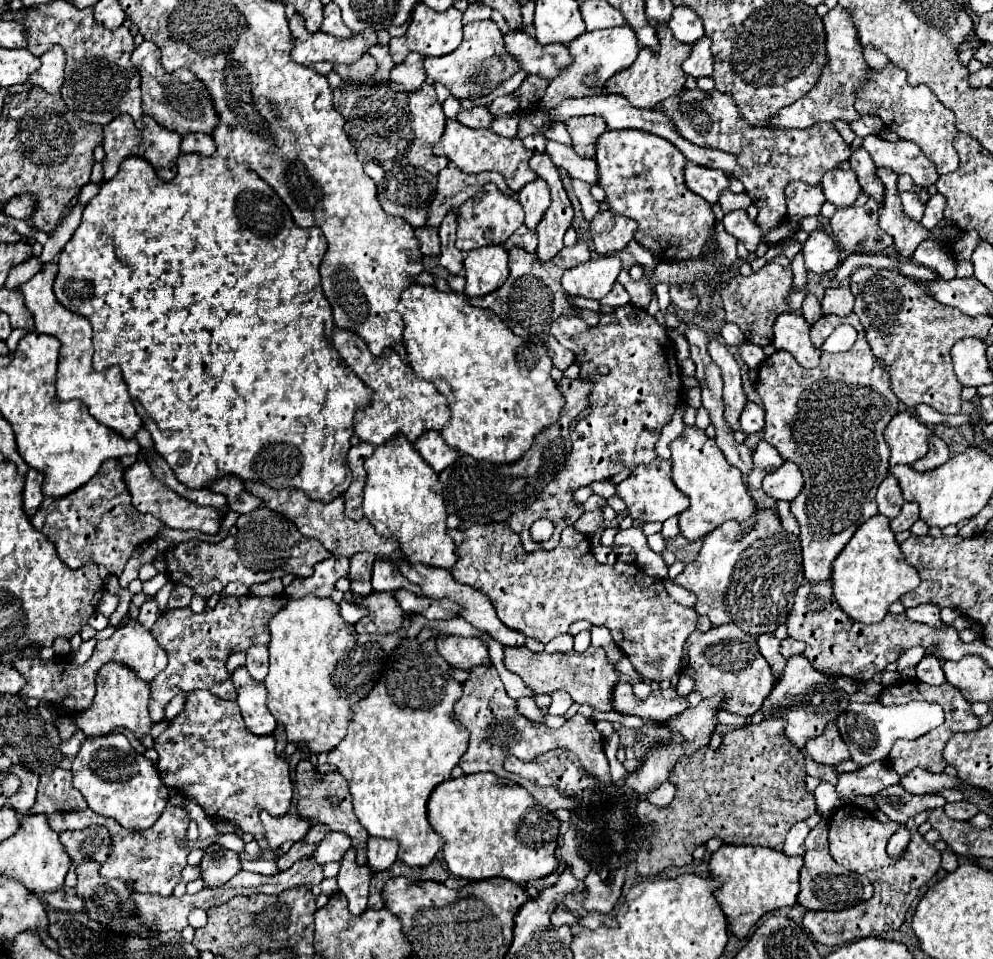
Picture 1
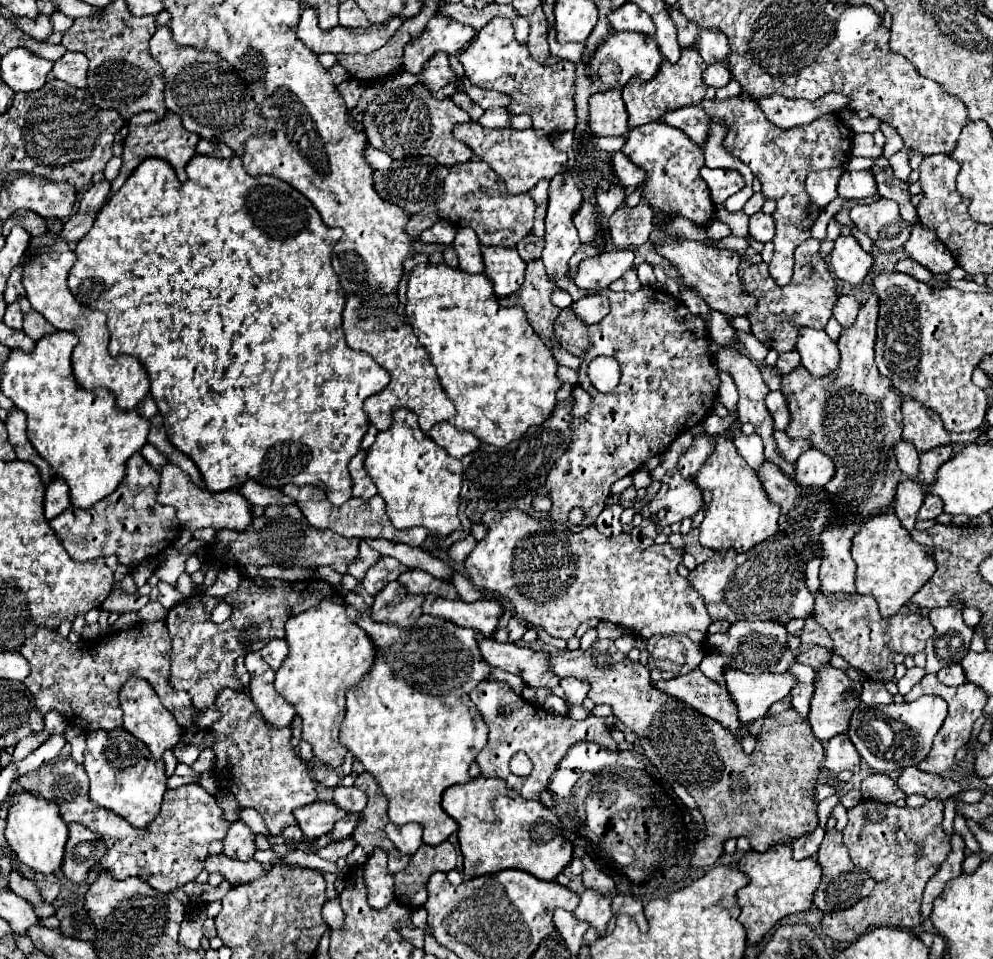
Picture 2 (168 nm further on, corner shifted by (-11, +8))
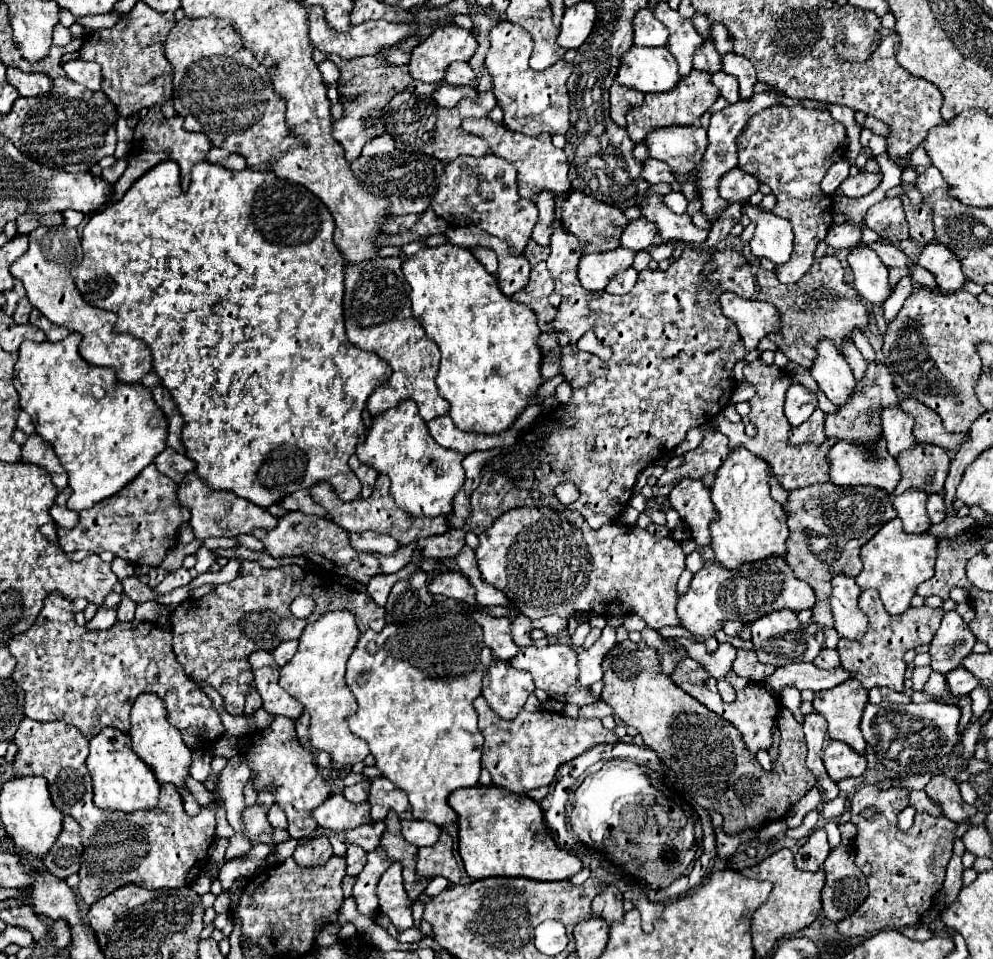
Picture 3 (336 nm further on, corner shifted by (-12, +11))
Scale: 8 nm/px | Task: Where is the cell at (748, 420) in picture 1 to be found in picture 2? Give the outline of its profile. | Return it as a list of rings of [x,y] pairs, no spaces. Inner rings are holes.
[[[781,390],[769,392],[769,396],[767,396],[765,402],[767,402],[769,412],[773,414],[775,430],[785,430],[787,424],[789,424],[789,408],[787,408],[787,400],[785,400],[783,392]]]

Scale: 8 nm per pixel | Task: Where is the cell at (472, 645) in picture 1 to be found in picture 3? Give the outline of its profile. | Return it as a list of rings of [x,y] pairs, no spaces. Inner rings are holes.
[[[546,645],[546,647],[520,647],[518,655],[514,659],[510,659],[510,667],[526,671],[532,675],[534,685],[538,689],[544,689],[552,699],[560,701],[560,703],[576,703],[576,705],[590,705],[596,701],[596,697],[592,697],[590,689],[582,689],[576,685],[576,677],[578,677],[578,667],[576,667],[576,649],[568,647],[568,645]]]

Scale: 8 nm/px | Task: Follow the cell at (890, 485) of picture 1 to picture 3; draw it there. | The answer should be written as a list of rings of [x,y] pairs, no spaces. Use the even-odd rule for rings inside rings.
[[[906,489],[906,493],[894,497],[894,509],[904,523],[906,533],[926,533],[930,519],[926,517],[926,493],[918,489]]]

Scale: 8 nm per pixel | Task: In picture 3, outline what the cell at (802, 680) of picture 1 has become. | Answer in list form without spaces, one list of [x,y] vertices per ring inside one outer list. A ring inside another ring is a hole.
[[[848,679],[834,689],[814,695],[814,709],[828,723],[830,739],[848,743],[858,753],[864,753],[866,741],[860,733],[860,717],[868,703],[868,691],[856,681]]]

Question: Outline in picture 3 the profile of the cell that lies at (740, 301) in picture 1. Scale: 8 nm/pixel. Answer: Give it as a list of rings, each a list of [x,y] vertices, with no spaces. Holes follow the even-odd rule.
[[[824,255],[820,261],[814,261],[810,271],[794,285],[782,285],[772,271],[764,271],[758,267],[756,271],[756,299],[768,301],[778,309],[780,331],[774,335],[766,335],[778,349],[794,363],[802,367],[810,367],[814,359],[814,345],[818,339],[828,337],[840,347],[840,341],[850,335],[854,327],[864,329],[868,325],[868,309],[858,299],[858,293],[844,283],[844,267],[834,255]],[[794,297],[794,299],[792,299]]]

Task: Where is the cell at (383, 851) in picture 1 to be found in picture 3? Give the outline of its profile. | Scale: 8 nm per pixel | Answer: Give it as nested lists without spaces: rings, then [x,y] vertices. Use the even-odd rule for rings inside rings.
[[[402,819],[400,827],[402,827],[402,837],[416,847],[434,845],[438,841],[438,835],[440,835],[440,829],[428,821]]]

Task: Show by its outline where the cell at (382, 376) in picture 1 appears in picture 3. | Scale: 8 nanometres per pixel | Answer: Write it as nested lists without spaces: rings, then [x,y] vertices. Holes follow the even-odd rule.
[[[374,257],[366,263],[352,265],[346,269],[344,285],[344,319],[350,343],[358,349],[378,353],[378,357],[392,367],[388,383],[380,385],[368,399],[370,415],[384,413],[406,399],[416,401],[424,421],[448,415],[450,403],[446,403],[436,389],[440,351],[438,345],[426,337],[422,325],[412,319],[410,285],[402,273],[402,261],[398,257]]]

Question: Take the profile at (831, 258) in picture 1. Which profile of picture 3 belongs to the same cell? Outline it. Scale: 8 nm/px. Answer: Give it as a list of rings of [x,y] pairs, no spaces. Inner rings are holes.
[[[856,245],[848,253],[848,265],[854,273],[856,291],[870,303],[882,305],[892,289],[888,287],[886,265],[866,245]]]

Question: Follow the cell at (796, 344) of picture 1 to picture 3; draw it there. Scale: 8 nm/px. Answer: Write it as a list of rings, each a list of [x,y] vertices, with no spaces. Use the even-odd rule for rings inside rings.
[[[818,339],[814,351],[818,351],[818,355],[814,357],[810,373],[816,379],[818,387],[834,405],[846,403],[856,383],[850,365],[844,361],[834,343],[830,343],[830,339]]]

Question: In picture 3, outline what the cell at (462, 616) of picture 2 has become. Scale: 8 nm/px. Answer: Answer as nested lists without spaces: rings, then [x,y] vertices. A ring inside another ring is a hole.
[[[474,611],[474,621],[480,623],[484,631],[484,643],[494,651],[494,657],[500,661],[508,661],[518,653],[510,637],[510,619],[508,617],[492,617],[488,613]]]

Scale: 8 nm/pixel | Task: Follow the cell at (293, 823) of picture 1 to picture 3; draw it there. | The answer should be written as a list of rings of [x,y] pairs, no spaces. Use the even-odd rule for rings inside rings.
[[[338,793],[338,795],[330,795],[320,807],[316,807],[312,811],[312,817],[322,829],[346,831],[346,829],[354,829],[364,823],[370,823],[368,811],[370,811],[368,803],[354,805],[346,801],[342,793]]]

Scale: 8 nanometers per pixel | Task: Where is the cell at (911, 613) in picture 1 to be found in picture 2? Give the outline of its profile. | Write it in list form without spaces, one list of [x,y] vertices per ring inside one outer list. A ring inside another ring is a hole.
[[[945,606],[945,608],[933,608],[929,612],[929,618],[935,626],[935,636],[929,638],[925,654],[927,654],[927,672],[939,672],[945,666],[959,664],[965,654],[969,652],[973,628],[965,626],[961,618],[961,608],[957,606]]]

